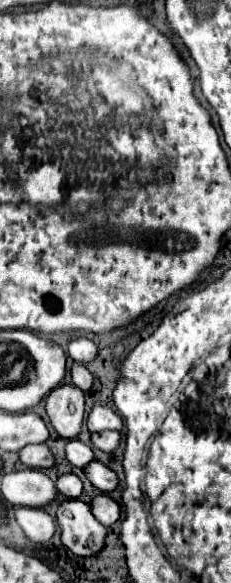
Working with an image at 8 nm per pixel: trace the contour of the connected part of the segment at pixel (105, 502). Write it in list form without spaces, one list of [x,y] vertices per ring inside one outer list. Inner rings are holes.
[[[108,494],[94,496],[90,502],[90,510],[94,510],[94,518],[106,528],[120,518],[120,506]]]

